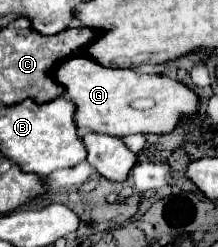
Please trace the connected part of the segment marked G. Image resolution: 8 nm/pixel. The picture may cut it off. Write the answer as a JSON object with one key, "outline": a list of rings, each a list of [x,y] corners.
{"outline":[[[73,55],[73,59],[61,63],[61,67],[53,71],[53,79],[65,87],[65,95],[75,103],[75,123],[79,131],[113,137],[131,133],[169,133],[175,129],[177,119],[181,115],[193,115],[199,103],[189,87],[171,77],[135,73],[133,69],[107,69],[81,55]]]}

